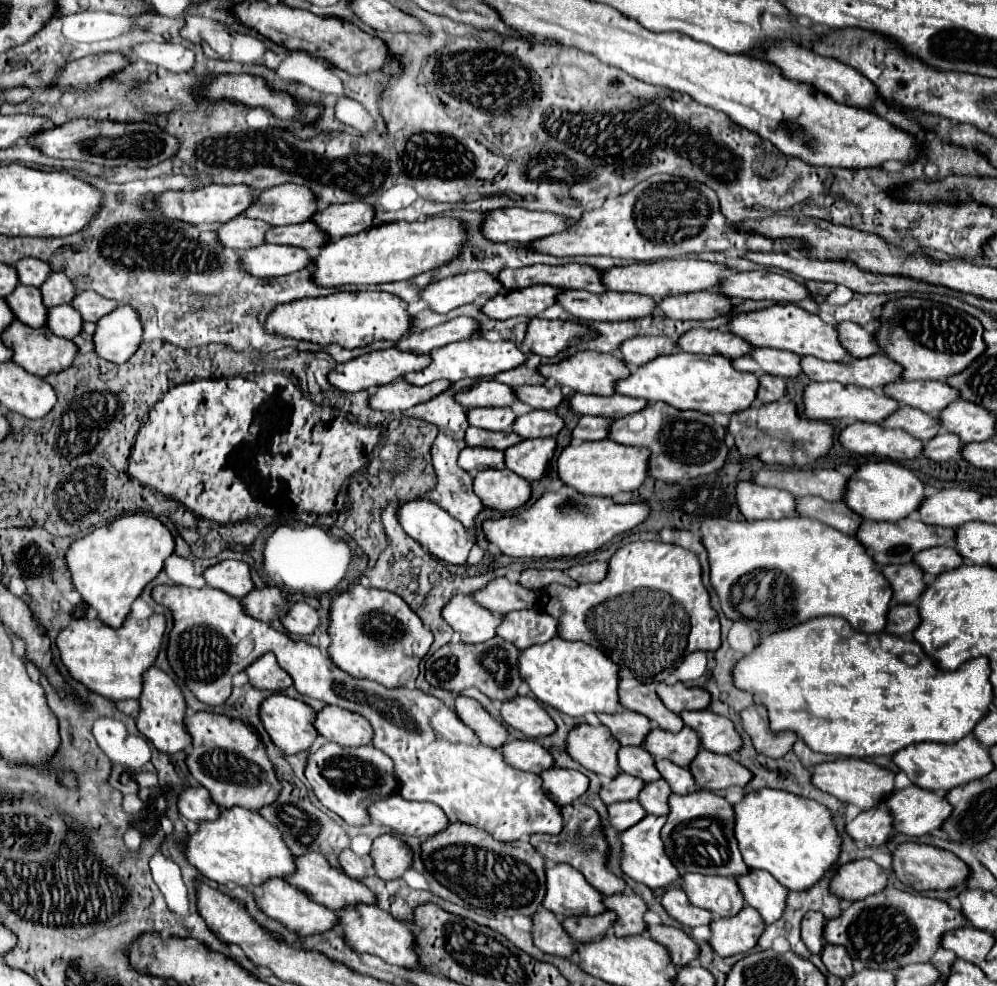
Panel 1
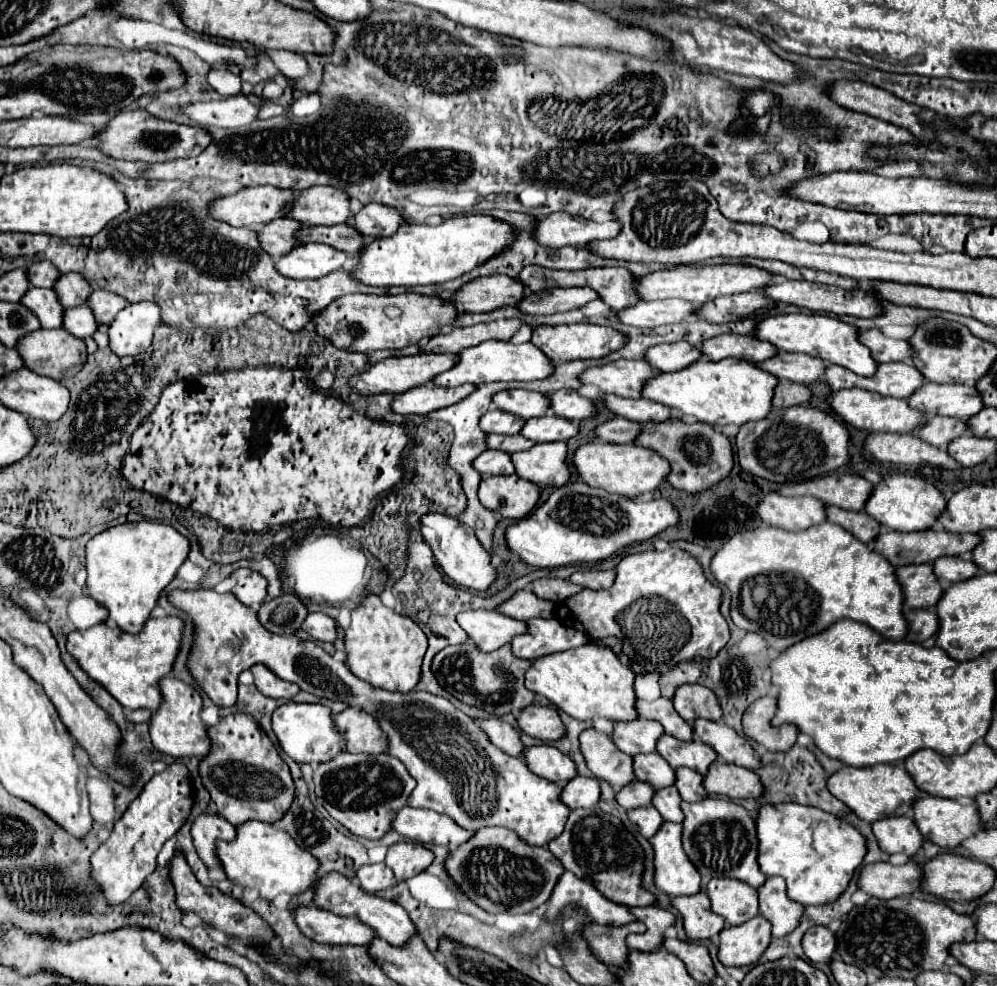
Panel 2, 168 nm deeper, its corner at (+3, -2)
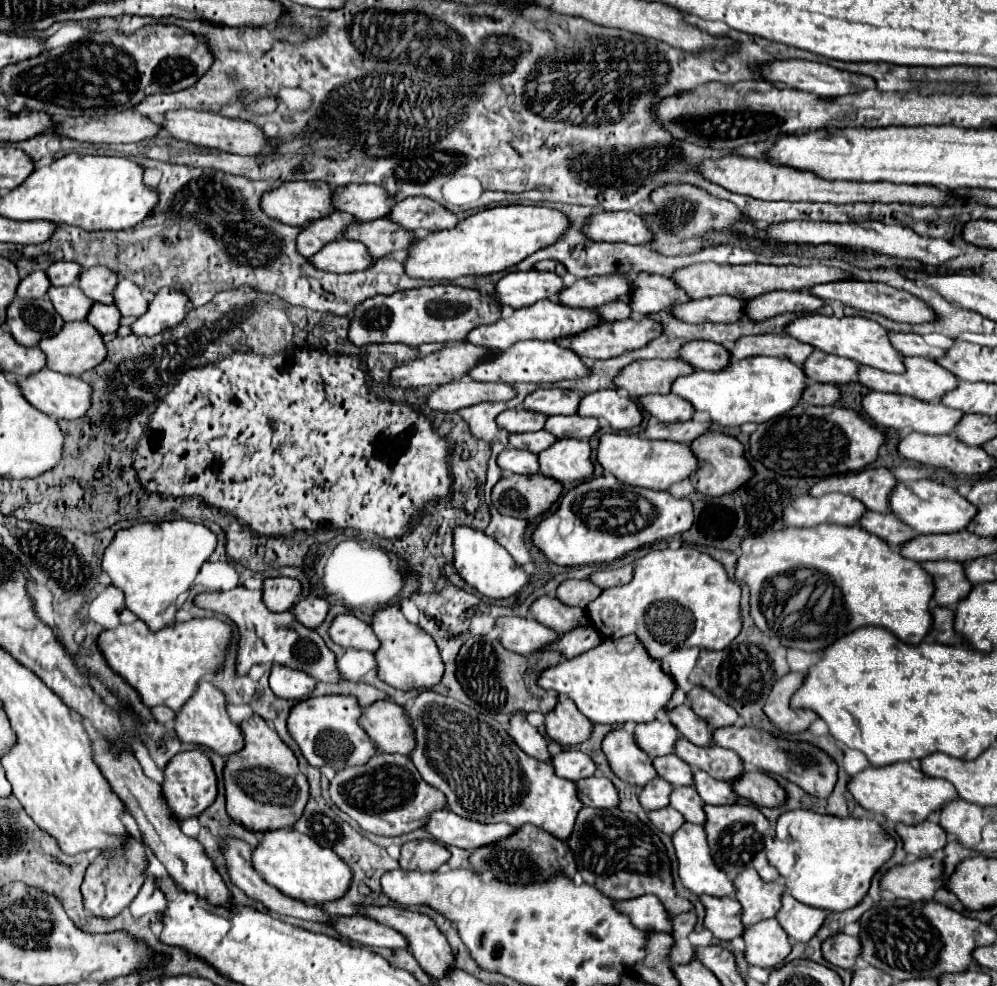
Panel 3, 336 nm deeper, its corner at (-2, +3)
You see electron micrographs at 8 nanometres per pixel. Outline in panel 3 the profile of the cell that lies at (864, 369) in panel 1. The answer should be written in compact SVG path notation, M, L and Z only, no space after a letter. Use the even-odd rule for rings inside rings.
M904 358L904 364L906 364L904 374L888 374L888 372L880 372L880 370L874 370L868 366L860 366L858 380L872 390L906 394L906 396L914 396L914 398L924 400L924 402L940 402L944 394L952 392L958 386L958 378L930 358Z

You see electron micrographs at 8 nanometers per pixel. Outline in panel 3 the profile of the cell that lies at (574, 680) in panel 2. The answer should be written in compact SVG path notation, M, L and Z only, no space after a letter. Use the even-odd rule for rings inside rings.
M634 634L618 640L608 638L576 658L562 660L558 666L548 668L538 684L570 696L578 710L594 724L652 722L676 692L674 678L660 668L660 660L652 658Z

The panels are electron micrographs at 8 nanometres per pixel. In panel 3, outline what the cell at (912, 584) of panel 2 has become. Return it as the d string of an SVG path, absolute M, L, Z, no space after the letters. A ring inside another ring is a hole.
M924 562L922 564L926 572L934 576L936 592L934 592L934 602L938 606L952 606L958 604L968 596L972 590L972 584L968 582L964 574L964 564L960 562Z

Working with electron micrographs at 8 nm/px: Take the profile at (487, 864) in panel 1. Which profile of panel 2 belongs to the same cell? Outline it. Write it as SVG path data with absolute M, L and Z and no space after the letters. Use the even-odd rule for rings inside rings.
M481 827L473 837L461 843L457 849L449 851L445 859L445 871L473 903L477 903L487 913L529 913L543 905L565 871L563 865L545 849L523 845L515 833L503 827ZM509 871L509 885L507 885Z

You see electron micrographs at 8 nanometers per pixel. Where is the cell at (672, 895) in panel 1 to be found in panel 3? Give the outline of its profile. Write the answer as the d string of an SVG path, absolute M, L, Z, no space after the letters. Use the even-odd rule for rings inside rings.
M700 896L706 906L706 928L714 934L716 940L730 942L744 934L742 924L742 910L740 902L734 898L714 898L714 896Z

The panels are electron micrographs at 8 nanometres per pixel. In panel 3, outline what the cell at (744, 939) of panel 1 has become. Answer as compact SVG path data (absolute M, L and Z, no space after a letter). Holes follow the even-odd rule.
M764 920L746 928L746 960L760 968L778 968L792 952L792 942L778 920Z

